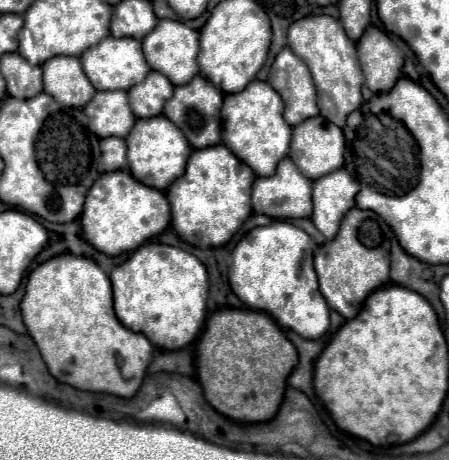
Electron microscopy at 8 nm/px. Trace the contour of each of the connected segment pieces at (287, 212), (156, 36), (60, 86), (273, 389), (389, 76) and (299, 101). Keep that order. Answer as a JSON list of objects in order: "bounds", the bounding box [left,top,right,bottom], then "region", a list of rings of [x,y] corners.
[{"bounds":[251,158,312,219],"region":[[[290,158],[280,160],[276,172],[266,178],[256,178],[251,191],[252,208],[256,214],[266,214],[273,219],[308,218],[312,214],[312,180],[308,180]]]},{"bounds":[142,20,198,86],"region":[[[158,20],[156,28],[142,40],[142,46],[148,66],[152,70],[164,72],[164,76],[168,76],[168,80],[172,80],[174,86],[188,84],[188,80],[192,80],[192,76],[198,74],[198,32],[188,28],[186,24],[178,20]]]},{"bounds":[42,56,96,108],"region":[[[54,56],[42,64],[44,92],[70,108],[84,108],[96,94],[76,56]]]},{"bounds":[198,308,298,422],"region":[[[226,308],[214,312],[214,316],[208,318],[206,330],[198,342],[198,380],[204,388],[206,400],[220,414],[242,422],[266,422],[276,414],[284,396],[286,378],[296,362],[298,352],[276,326],[276,322],[266,312],[256,312],[248,308]]]},{"bounds":[356,26,402,92],"region":[[[368,26],[356,46],[366,86],[372,92],[388,92],[402,76],[402,50],[376,26]]]},{"bounds":[268,46,318,126],"region":[[[288,46],[278,52],[270,68],[268,82],[282,96],[284,120],[290,126],[296,126],[302,120],[318,114],[316,88],[312,76],[306,64]]]}]

